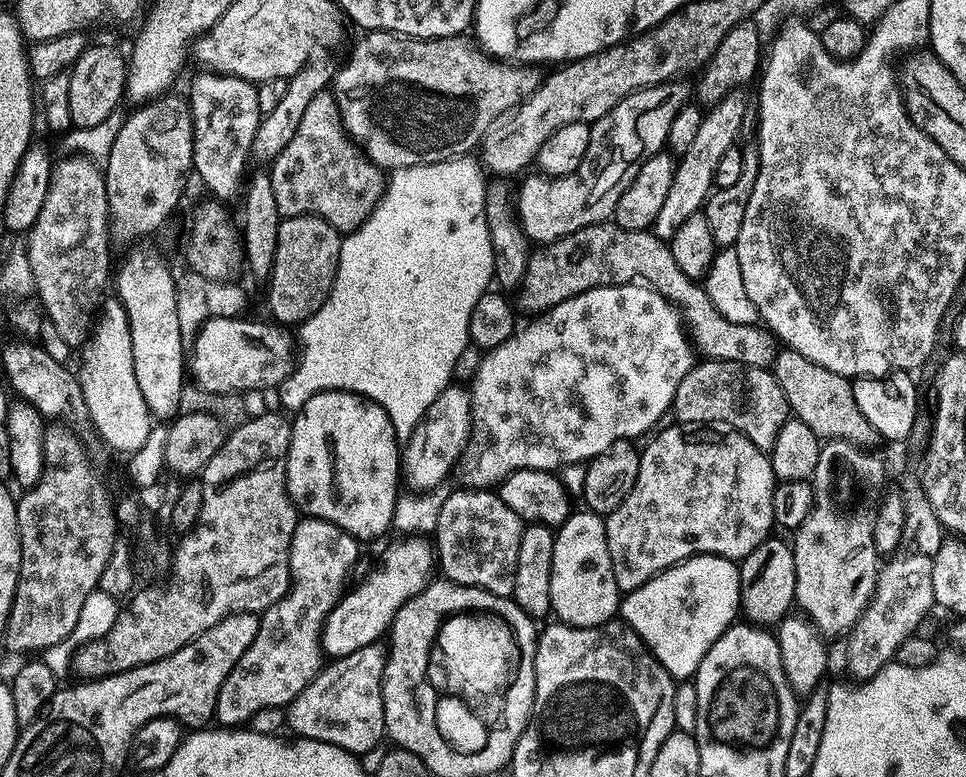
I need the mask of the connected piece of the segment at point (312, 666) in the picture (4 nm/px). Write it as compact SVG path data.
M318 516L297 519L290 548L294 587L278 603L263 612L254 642L250 642L246 654L238 658L238 666L234 666L226 682L222 682L214 717L217 725L247 725L258 711L265 710L266 707L284 708L291 704L294 698L298 698L298 694L302 694L306 686L310 686L310 682L320 673L326 660L326 653L322 647L324 622L342 599L342 593L345 591L344 579L360 556L359 547L361 548L361 545L355 536L330 520Z

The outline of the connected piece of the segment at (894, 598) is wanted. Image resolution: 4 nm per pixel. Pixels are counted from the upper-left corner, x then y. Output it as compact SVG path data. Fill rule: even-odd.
M920 498L910 506L910 512L916 515L916 533L912 536L912 544L916 547L916 552L909 554L905 560L896 560L893 564L884 564L880 570L880 578L876 581L876 593L871 603L865 608L856 625L847 633L848 639L848 666L858 676L867 678L883 670L883 668L893 663L896 659L898 646L906 642L908 636L917 631L916 628L923 620L931 608L934 608L936 599L934 598L934 578L932 577L932 557L940 549L941 544L946 539L945 529L942 527L939 518L932 513L932 507L928 505L927 499Z

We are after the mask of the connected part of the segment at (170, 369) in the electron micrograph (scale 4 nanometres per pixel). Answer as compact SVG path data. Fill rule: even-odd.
M132 248L128 257L120 264L120 273L117 276L115 273L114 288L115 284L115 295L119 297L129 316L134 373L138 387L142 390L151 415L157 421L167 421L181 411L182 397L186 391L186 338L178 326L176 276L158 249Z

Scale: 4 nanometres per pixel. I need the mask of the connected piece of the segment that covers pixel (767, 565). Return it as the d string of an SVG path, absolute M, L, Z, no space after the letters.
M764 540L748 556L739 561L740 608L749 621L772 626L793 611L796 598L796 562L793 545L784 540Z

